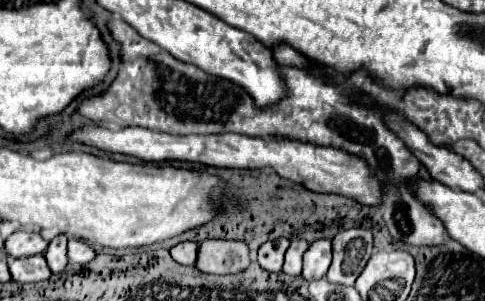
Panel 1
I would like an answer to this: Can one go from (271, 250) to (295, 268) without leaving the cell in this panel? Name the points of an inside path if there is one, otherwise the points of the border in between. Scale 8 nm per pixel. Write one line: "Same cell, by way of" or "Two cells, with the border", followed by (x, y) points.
Two cells, with the border (282, 272), (283, 264), (285, 261), (285, 254), (288, 250), (288, 247), (290, 246), (291, 240)

